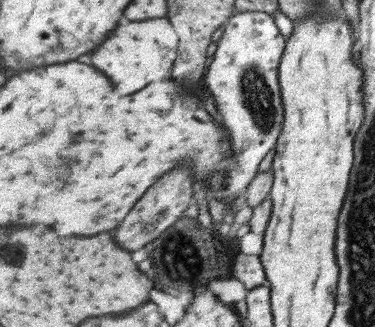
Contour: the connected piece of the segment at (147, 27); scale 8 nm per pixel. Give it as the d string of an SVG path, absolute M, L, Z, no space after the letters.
M123 16L118 28L114 28L110 36L90 54L90 64L102 70L112 80L112 84L126 84L130 88L128 94L134 94L150 82L171 76L170 70L177 59L178 43L179 38L174 32L174 26L166 18L130 22Z

